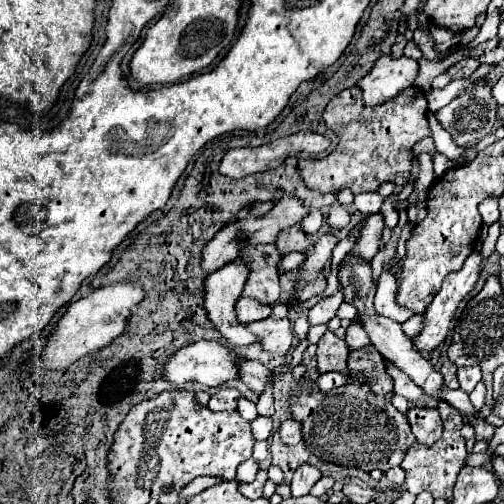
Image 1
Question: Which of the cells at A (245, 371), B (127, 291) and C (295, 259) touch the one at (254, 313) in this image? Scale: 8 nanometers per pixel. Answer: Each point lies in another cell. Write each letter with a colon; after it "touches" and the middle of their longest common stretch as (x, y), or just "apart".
A: apart
B: apart
C: apart

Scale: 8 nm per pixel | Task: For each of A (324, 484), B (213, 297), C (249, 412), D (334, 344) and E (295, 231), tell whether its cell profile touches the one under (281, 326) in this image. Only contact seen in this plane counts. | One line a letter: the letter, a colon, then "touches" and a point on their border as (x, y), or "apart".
A: apart
B: touches (252, 332)
C: apart
D: apart
E: apart

